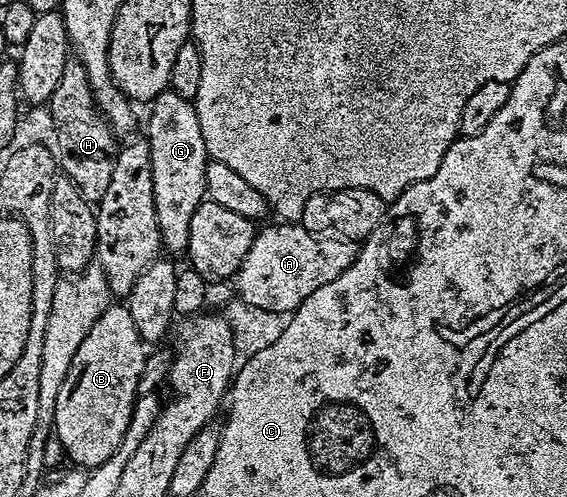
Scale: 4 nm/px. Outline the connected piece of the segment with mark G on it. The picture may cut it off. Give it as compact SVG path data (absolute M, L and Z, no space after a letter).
M167 88L153 99L148 110L147 141L151 152L151 180L155 192L155 216L159 220L161 245L166 251L184 255L189 249L191 216L195 216L195 208L199 208L199 204L207 198L207 164L211 159L207 144L203 144L197 107L190 99Z

